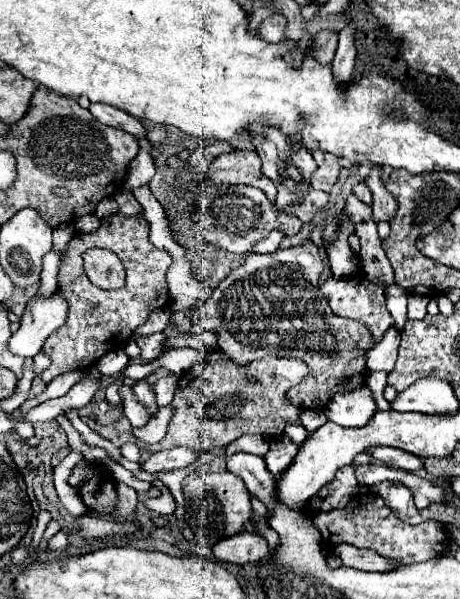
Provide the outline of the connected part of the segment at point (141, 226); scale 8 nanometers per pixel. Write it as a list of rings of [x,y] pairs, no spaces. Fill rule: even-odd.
[[[111,214],[101,220],[101,226],[95,232],[75,234],[67,246],[57,276],[59,294],[67,300],[69,312],[65,324],[55,330],[41,348],[41,352],[51,358],[51,366],[41,374],[43,382],[49,384],[55,376],[71,370],[91,368],[99,362],[103,354],[117,348],[125,348],[129,338],[133,338],[133,330],[143,324],[153,310],[169,306],[169,288],[165,274],[171,264],[171,254],[153,248],[153,244],[149,242],[149,222],[143,214]],[[89,248],[109,248],[119,256],[127,270],[127,282],[123,288],[103,290],[91,284],[83,270],[83,254]]]

